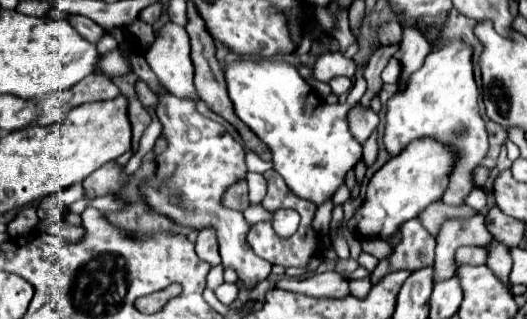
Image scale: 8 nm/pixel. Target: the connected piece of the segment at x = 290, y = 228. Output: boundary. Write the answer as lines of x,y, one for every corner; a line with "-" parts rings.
280,209
274,215
276,215
276,219
274,219
273,227
278,236
288,238
292,236
292,233
296,232
300,217
298,217
298,213
295,210

